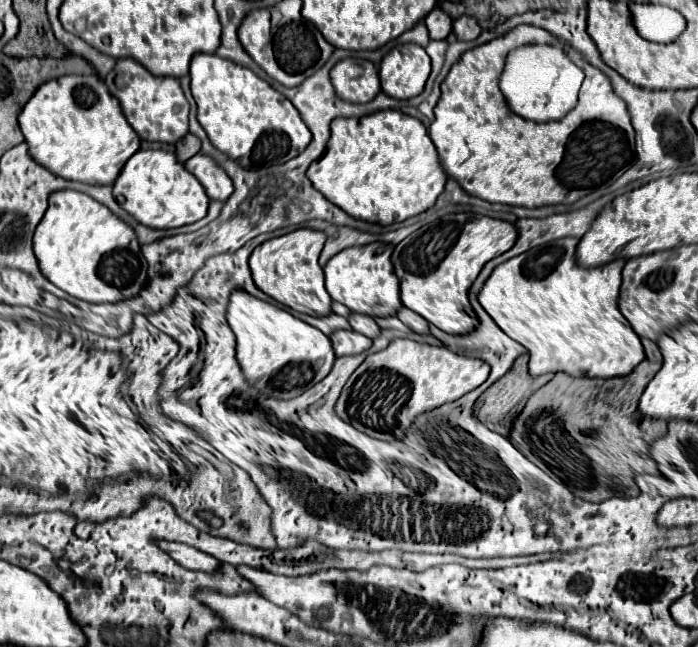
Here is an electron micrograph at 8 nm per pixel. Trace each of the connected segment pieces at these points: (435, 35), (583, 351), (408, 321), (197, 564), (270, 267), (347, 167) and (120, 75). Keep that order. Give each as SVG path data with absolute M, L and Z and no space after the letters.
M435 7L425 17L425 25L429 29L431 39L445 39L451 33L451 17L441 7Z
M565 237L551 241L547 245L535 247L527 253L521 253L493 269L483 289L479 291L479 303L493 317L493 321L517 343L521 343L529 355L529 373L557 373L565 371L573 377L589 375L589 377L615 377L627 375L637 363L645 359L645 351L639 335L621 315L617 299L621 285L621 269L625 265L623 259L615 259L613 263L585 269L575 261L575 245L579 239Z
M401 307L401 309L397 311L397 317L399 317L407 327L411 327L411 329L417 331L417 333L427 333L427 331L429 331L427 319L423 319L419 313L415 313L415 311L407 309L407 307Z
M159 539L157 547L165 553L169 553L185 569L195 569L195 571L215 571L217 569L217 559L213 559L211 555L207 555L195 547L165 541L165 539Z
M295 229L291 233L261 243L259 247L255 247L255 251L249 257L253 281L263 293L299 313L315 317L329 315L333 299L327 295L323 283L323 269L317 263L323 243L325 243L325 233L315 229Z
M393 109L377 111L365 117L333 119L327 151L323 153L321 159L309 165L307 177L317 191L321 191L331 203L347 211L351 217L379 225L399 223L405 221L407 217L427 211L435 203L437 195L443 191L447 181L447 175L437 157L437 149L429 139L425 125L415 117L409 117Z
M119 59L113 71L105 79L109 91L119 99L121 109L129 121L129 125L137 131L137 135L145 141L161 141L161 143L177 143L187 135L187 115L189 103L183 95L177 77L157 77L149 73L135 59Z

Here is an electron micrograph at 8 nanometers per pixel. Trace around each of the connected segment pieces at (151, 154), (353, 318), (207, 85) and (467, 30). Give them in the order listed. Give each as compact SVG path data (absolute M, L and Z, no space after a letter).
M139 149L133 157L129 157L113 183L113 197L139 223L153 229L173 229L195 223L207 213L209 205L209 197L201 183L185 171L173 153L159 149Z
M351 313L351 315L349 315L349 323L351 323L351 327L353 327L357 333L363 333L363 335L367 335L367 337L371 337L371 339L375 339L375 337L381 333L381 327L379 327L379 325L375 323L375 319L369 317L369 315Z
M215 53L191 59L191 93L197 103L197 121L209 141L245 169L263 169L297 157L309 143L311 131L289 99L259 79L251 69L225 61Z
M463 15L463 17L453 19L453 31L455 31L459 41L471 41L471 39L475 39L481 33L481 27L479 27L475 17Z

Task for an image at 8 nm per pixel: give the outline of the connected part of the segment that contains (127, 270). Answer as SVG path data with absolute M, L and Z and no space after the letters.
M61 189L49 195L49 207L33 233L33 251L39 261L41 273L53 285L63 289L71 297L89 303L117 303L135 297L147 281L147 261L139 251L133 229L125 225L117 215L113 215L105 205L97 203L93 197L73 189Z

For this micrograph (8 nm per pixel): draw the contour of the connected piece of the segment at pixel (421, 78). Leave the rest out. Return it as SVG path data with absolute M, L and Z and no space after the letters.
M397 45L381 61L381 91L393 99L411 99L423 91L429 73L431 59L421 45Z

